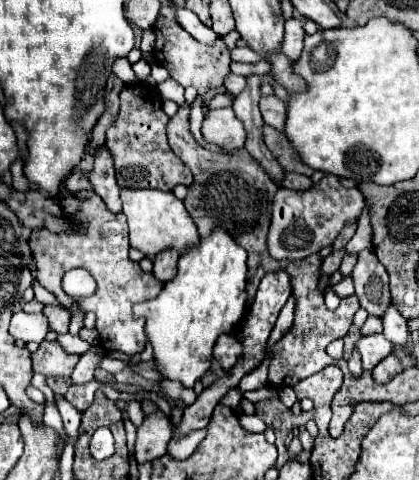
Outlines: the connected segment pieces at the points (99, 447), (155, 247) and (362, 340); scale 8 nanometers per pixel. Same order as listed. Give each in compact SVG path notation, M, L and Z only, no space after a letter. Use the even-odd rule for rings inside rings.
M99 427L91 437L91 455L95 459L107 459L113 455L113 435L107 427Z
M121 189L121 201L129 223L131 247L139 249L147 257L155 257L165 249L175 249L183 255L183 249L187 249L187 245L195 245L195 241L199 241L199 233L191 221L191 215L187 213L183 201L179 201L171 191Z
M383 335L359 337L355 347L359 349L359 353L363 357L363 369L367 369L367 371L371 371L379 361L383 361L393 351L393 345Z

